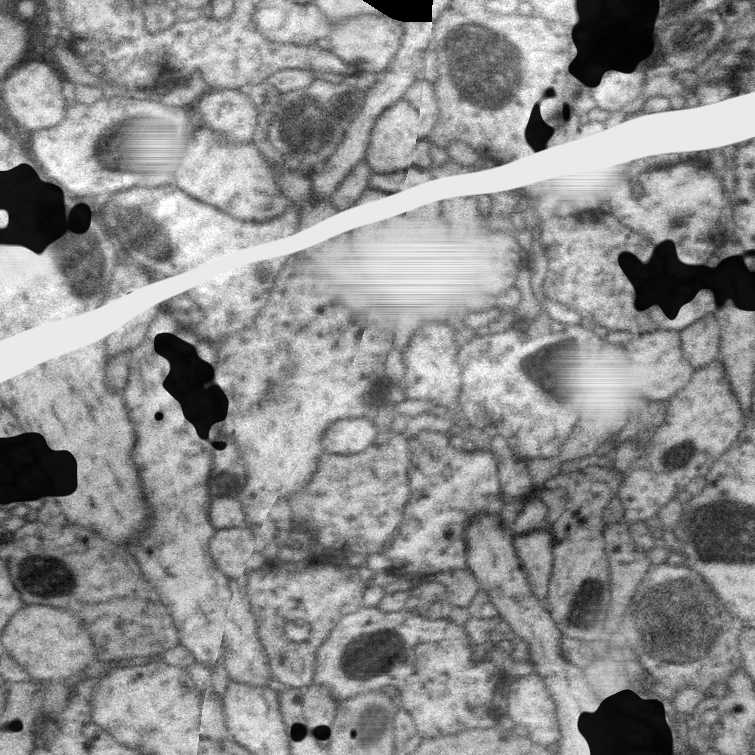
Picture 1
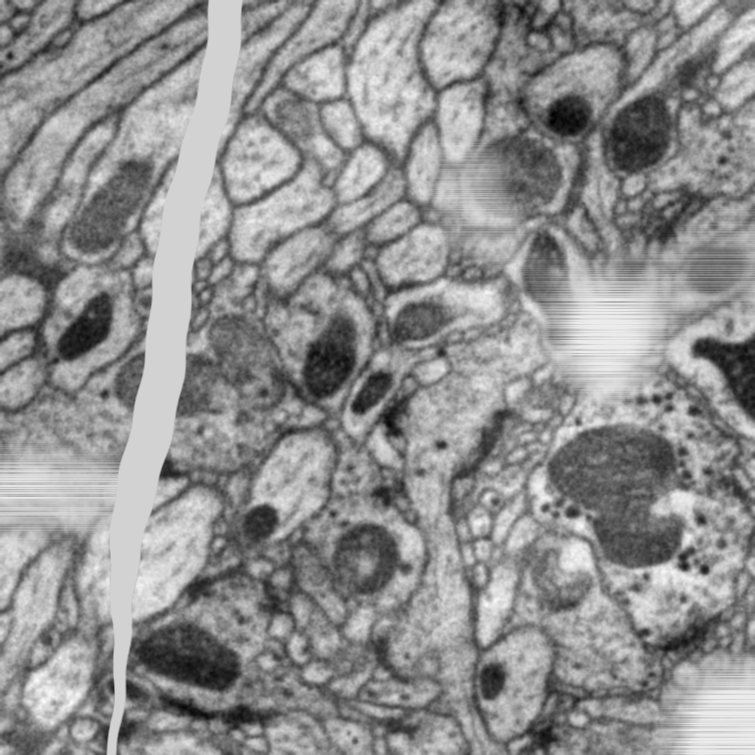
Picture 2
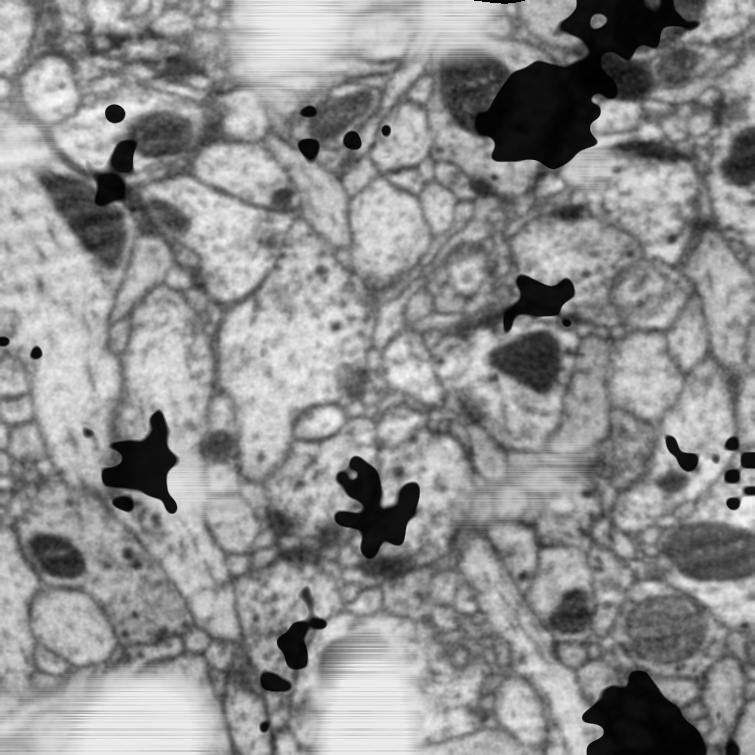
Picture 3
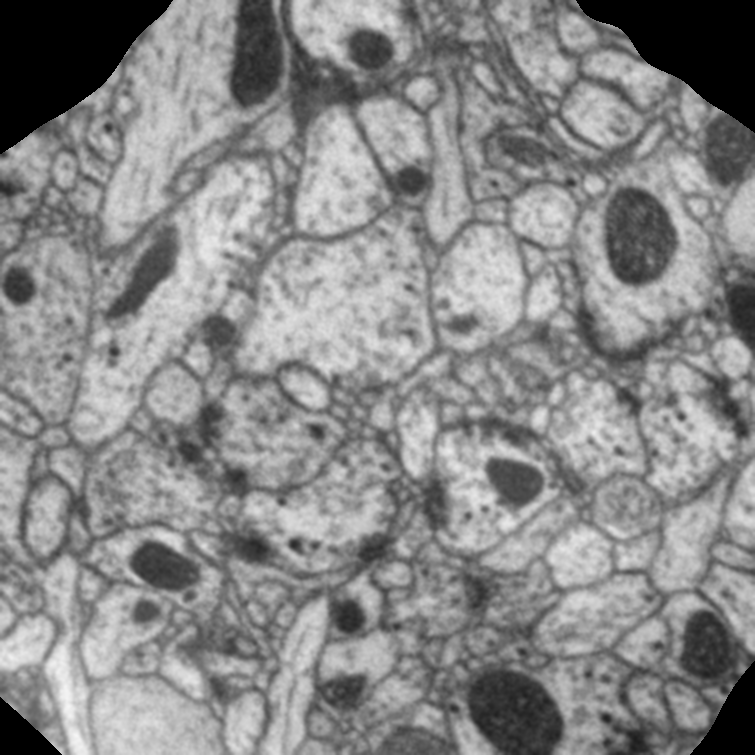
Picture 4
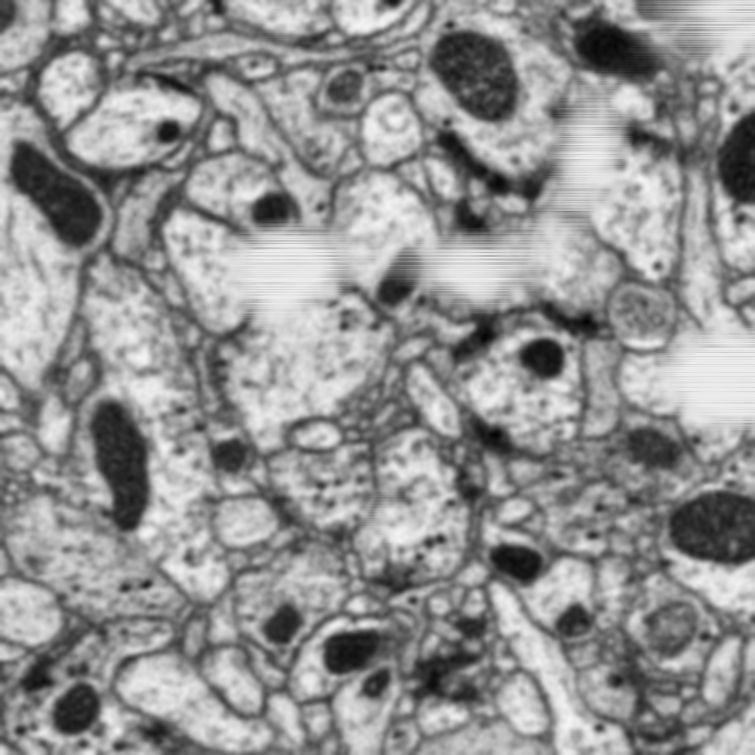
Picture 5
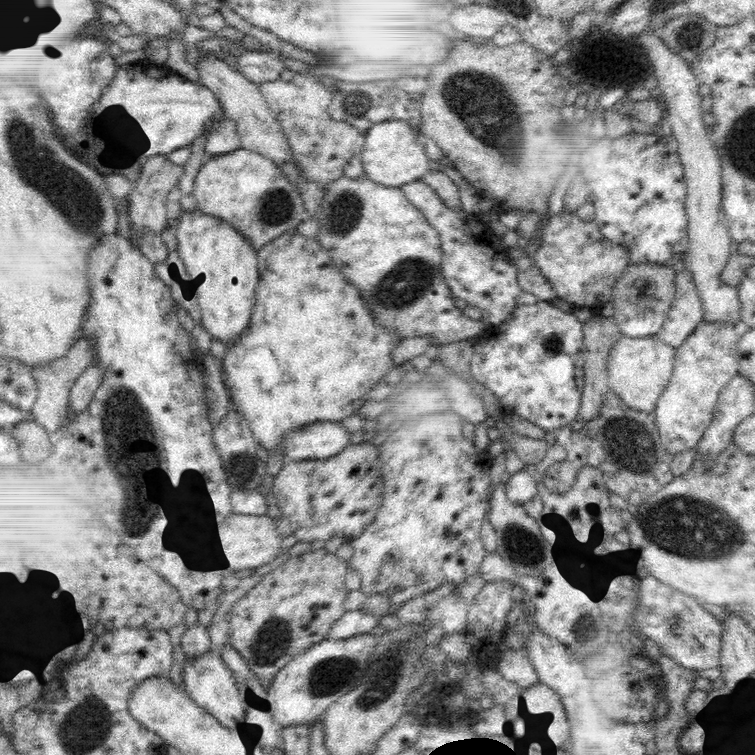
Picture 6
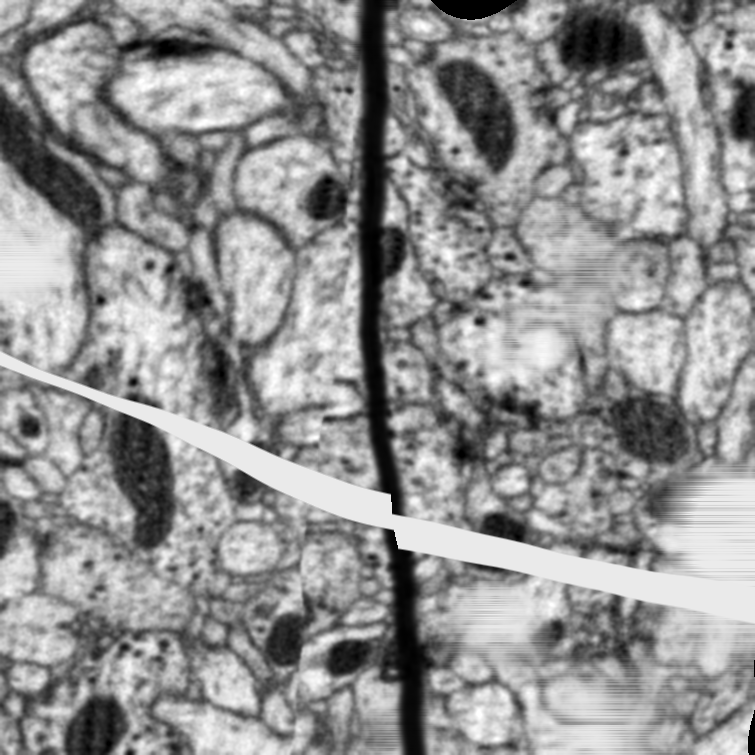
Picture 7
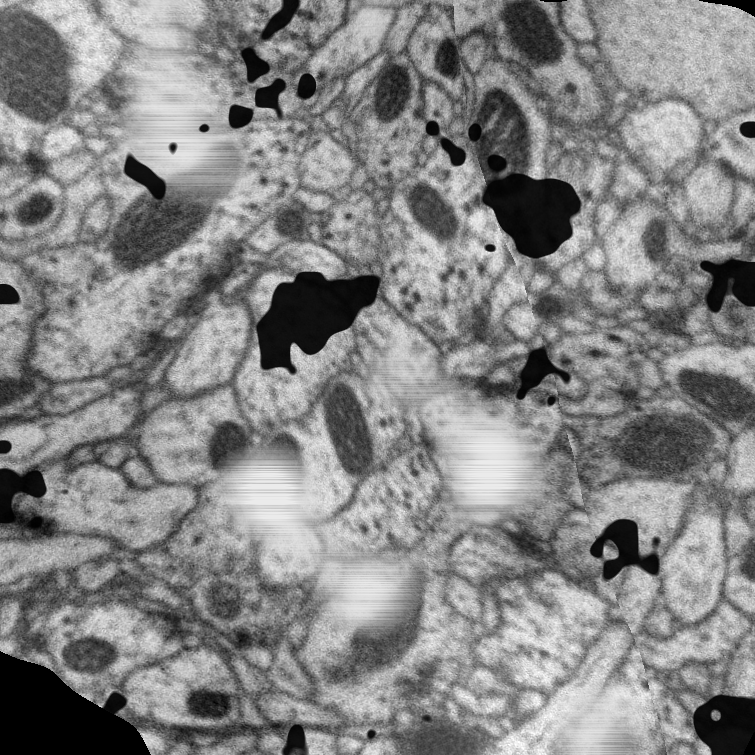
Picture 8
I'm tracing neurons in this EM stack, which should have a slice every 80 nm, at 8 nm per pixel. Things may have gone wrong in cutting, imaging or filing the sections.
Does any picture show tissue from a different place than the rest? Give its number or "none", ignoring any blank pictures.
2

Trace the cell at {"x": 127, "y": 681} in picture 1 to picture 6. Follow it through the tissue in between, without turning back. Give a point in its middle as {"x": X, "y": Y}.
{"x": 164, "y": 708}

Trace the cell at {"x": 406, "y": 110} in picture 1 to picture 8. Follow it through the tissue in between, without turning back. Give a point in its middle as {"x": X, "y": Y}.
{"x": 292, "y": 552}

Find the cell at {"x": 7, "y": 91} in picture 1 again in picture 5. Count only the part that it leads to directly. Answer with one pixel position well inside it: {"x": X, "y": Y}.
{"x": 69, "y": 86}

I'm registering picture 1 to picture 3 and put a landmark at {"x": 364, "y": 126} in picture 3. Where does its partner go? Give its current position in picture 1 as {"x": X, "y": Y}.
{"x": 351, "y": 127}

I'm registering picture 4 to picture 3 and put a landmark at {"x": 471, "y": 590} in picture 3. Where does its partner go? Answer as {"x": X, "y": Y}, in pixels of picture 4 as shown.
{"x": 294, "y": 610}

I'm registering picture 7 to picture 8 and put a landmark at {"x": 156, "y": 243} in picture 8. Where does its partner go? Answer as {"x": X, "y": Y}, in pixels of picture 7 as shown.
{"x": 145, "y": 432}

